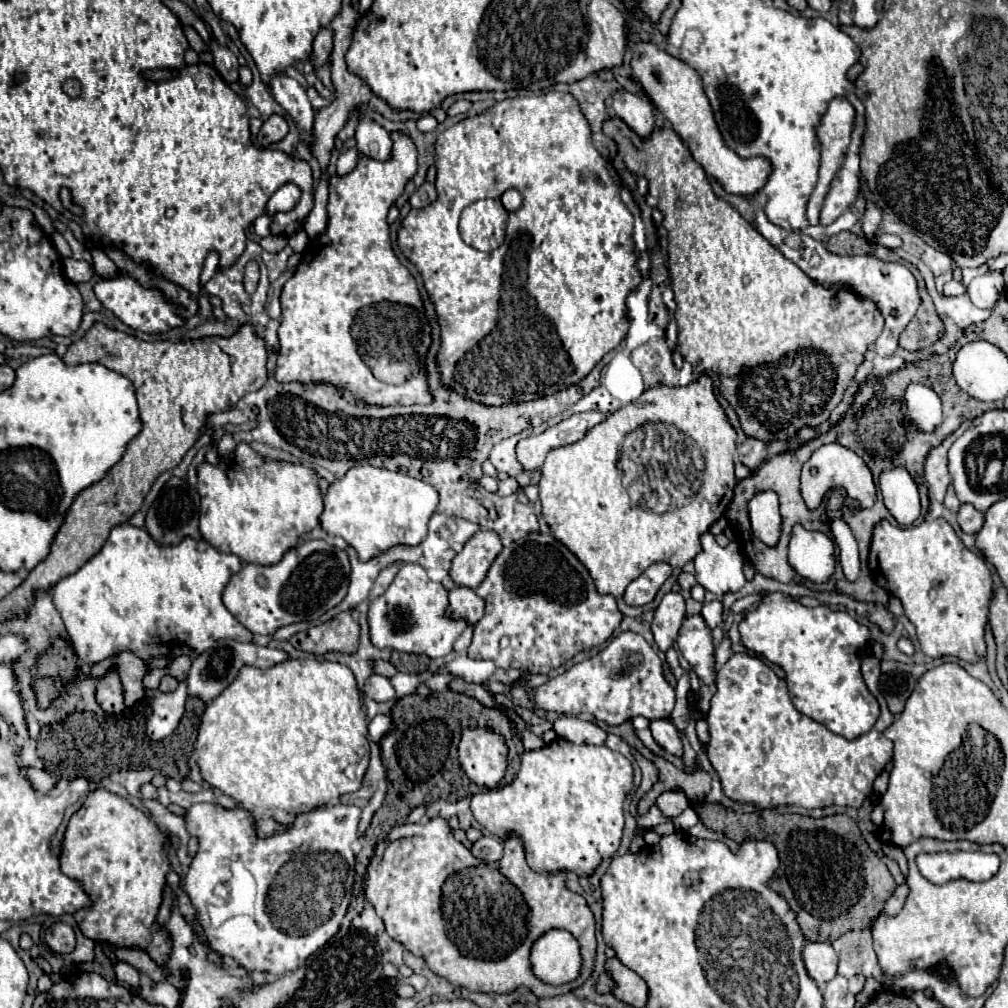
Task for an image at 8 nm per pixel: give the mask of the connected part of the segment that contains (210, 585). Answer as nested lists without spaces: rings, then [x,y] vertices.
[[[125,522],[111,530],[94,560],[54,586],[52,598],[86,664],[118,652],[132,652],[146,664],[152,658],[196,658],[220,638],[252,642],[254,634],[222,604],[222,590],[240,568],[238,556],[220,552],[206,540],[186,536],[176,546],[160,546],[144,528]]]

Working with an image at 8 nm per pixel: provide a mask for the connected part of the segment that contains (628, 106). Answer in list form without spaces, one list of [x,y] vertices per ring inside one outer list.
[[[626,90],[616,92],[612,110],[614,110],[614,116],[624,120],[630,126],[630,130],[634,130],[640,138],[646,140],[654,132],[654,108],[642,96]]]

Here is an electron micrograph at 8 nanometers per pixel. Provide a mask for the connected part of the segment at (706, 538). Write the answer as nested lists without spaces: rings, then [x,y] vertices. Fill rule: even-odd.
[[[710,532],[702,536],[702,552],[694,558],[694,564],[696,582],[716,596],[738,592],[746,582],[742,574],[744,556],[740,554],[740,546],[730,542],[726,548],[722,548],[716,544]]]

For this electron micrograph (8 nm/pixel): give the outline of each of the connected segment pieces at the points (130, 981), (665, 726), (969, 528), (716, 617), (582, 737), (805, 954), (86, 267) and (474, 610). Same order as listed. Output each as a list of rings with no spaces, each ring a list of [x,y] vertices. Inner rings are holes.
[[[118,962],[118,964],[114,966],[114,970],[116,970],[116,978],[118,978],[120,982],[124,982],[124,984],[132,986],[136,992],[140,990],[140,974],[138,974],[138,970],[136,970],[136,968],[132,968],[130,964]]]
[[[652,720],[650,722],[650,730],[654,740],[672,756],[682,758],[682,738],[680,732],[676,730],[676,726],[672,726],[672,722],[668,720]]]
[[[962,504],[960,512],[958,512],[958,524],[964,532],[976,534],[984,524],[984,514],[978,512],[972,504]]]
[[[714,600],[710,604],[704,604],[704,608],[702,608],[700,614],[702,614],[706,626],[714,630],[716,626],[722,624],[722,602],[720,600]]]
[[[560,716],[554,720],[554,732],[574,744],[604,744],[606,732],[596,724],[572,716]]]
[[[806,942],[802,948],[802,960],[808,976],[816,984],[824,984],[836,976],[836,952],[824,942]]]
[[[66,258],[64,260],[64,272],[68,276],[70,282],[80,284],[80,282],[88,282],[94,274],[92,266],[86,260],[74,260],[74,258]]]
[[[454,588],[448,594],[450,606],[446,610],[448,618],[464,620],[468,626],[474,626],[484,616],[484,602],[478,598],[478,594],[470,588]]]

